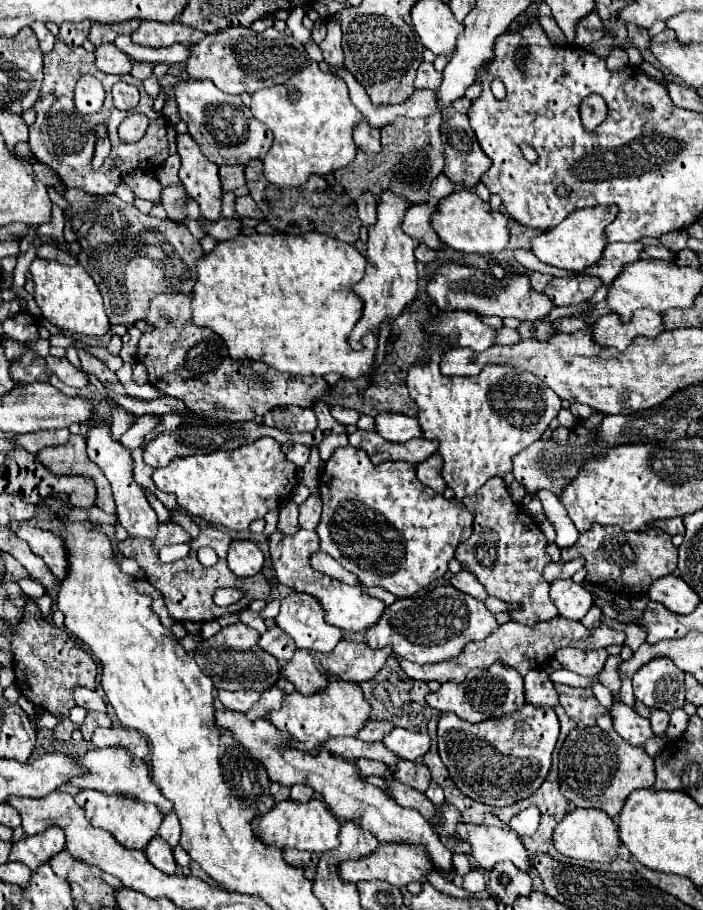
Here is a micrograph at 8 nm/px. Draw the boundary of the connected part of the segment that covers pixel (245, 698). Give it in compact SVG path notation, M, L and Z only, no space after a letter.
M218 691L218 699L224 703L224 707L238 713L246 713L260 699L260 693L258 691Z

